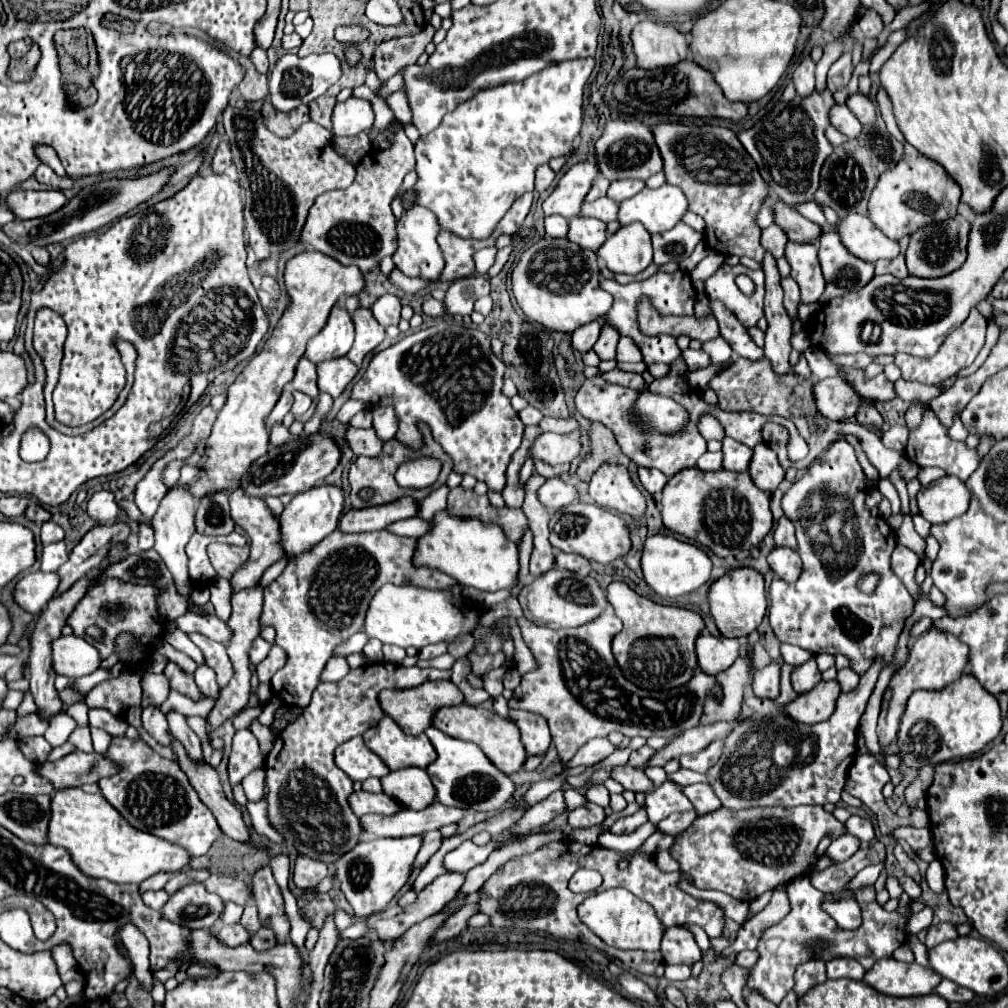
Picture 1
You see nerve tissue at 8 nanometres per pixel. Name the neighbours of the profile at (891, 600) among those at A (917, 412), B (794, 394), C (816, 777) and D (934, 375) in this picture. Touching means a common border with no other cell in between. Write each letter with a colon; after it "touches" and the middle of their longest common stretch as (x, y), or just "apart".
A: apart
B: touches (822, 453)
C: touches (874, 662)
D: apart

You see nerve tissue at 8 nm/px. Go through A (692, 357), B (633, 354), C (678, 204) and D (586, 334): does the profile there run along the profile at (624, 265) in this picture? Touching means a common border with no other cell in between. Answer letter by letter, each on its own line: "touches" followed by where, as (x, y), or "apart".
A: apart
B: apart
C: touches (640, 224)
D: apart

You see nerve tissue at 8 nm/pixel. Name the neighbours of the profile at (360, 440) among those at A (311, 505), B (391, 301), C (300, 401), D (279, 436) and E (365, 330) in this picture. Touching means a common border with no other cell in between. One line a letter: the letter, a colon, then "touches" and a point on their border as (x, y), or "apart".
A: apart
B: apart
C: apart
D: apart
E: apart

